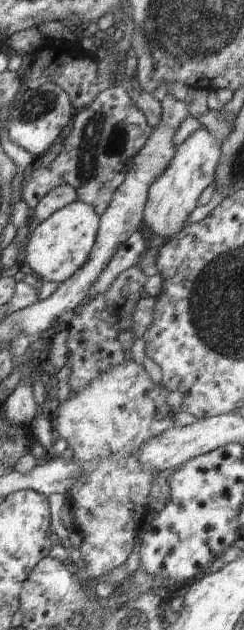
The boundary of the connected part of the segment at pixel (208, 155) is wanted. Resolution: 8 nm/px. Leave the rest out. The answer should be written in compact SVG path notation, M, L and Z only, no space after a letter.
M198 129L176 148L170 166L150 185L148 191L141 225L144 225L152 235L168 240L184 228L184 221L196 209L201 193L214 180L214 173L222 155L222 144L222 137L218 134L213 134L207 129Z

